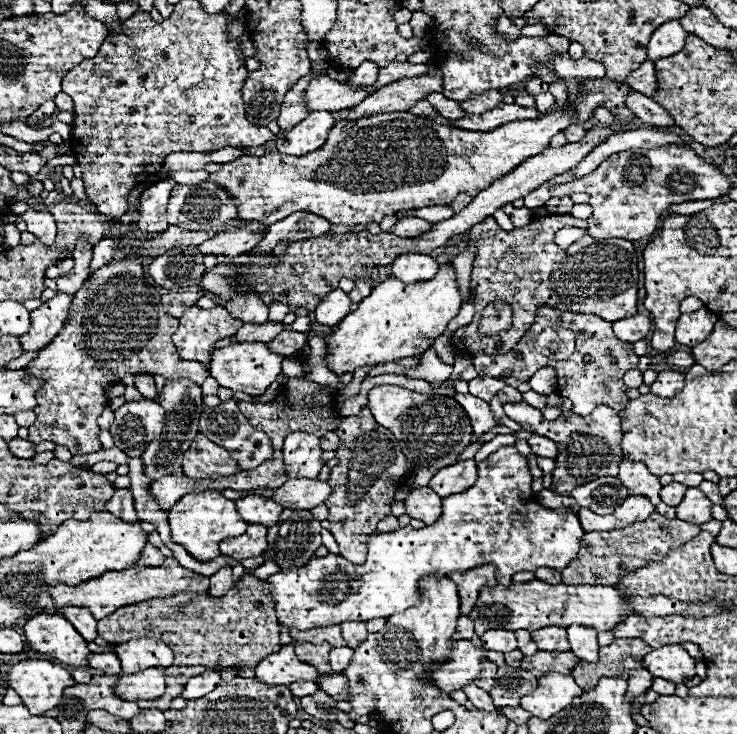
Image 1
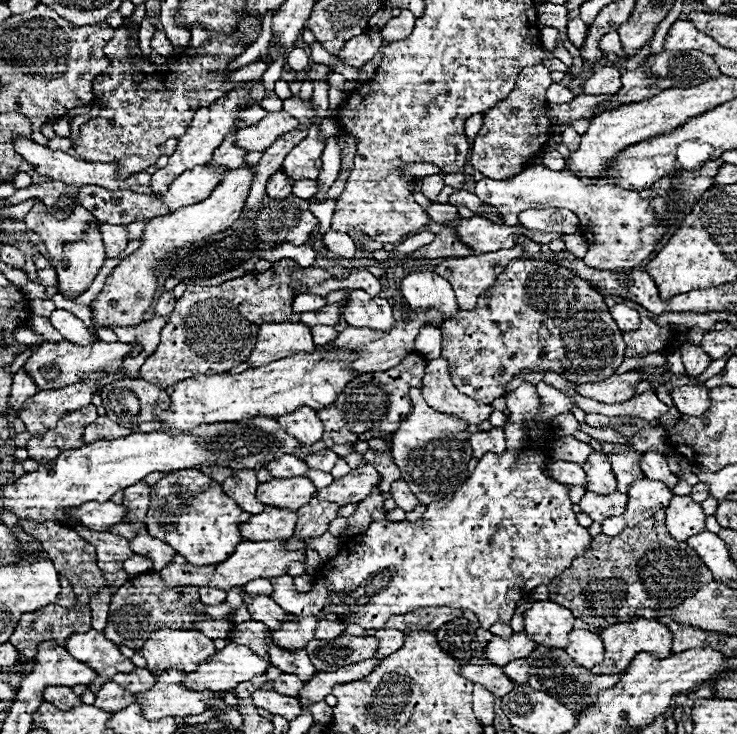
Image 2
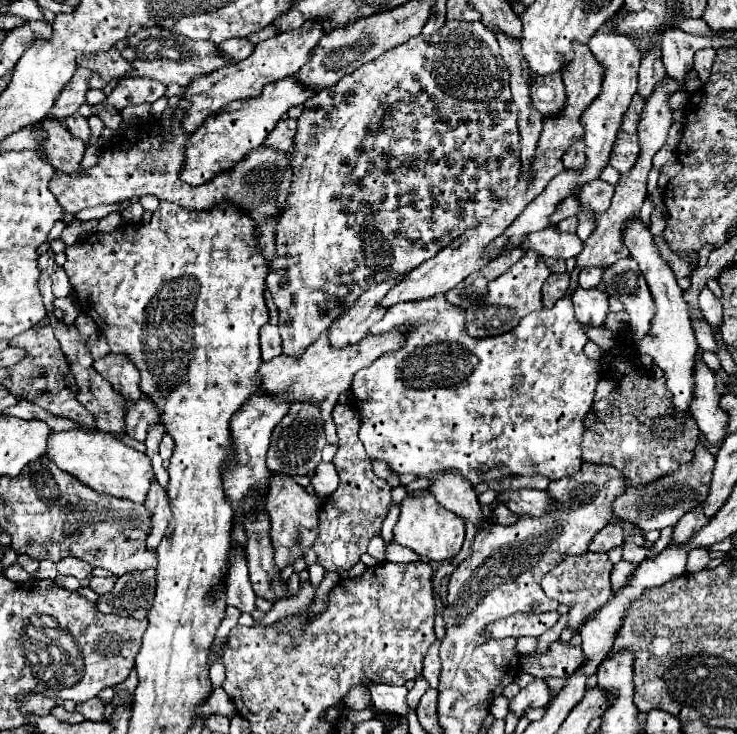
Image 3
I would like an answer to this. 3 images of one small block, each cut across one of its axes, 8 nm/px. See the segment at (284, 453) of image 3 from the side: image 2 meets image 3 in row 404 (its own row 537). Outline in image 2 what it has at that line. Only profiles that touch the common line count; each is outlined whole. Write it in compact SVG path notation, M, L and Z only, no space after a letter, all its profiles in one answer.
M312 498L302 510L298 510L294 536L288 538L290 544L286 544L286 548L302 548L306 540L312 540L314 536L322 536L322 532L328 530L328 524L336 518L336 510L338 504Z

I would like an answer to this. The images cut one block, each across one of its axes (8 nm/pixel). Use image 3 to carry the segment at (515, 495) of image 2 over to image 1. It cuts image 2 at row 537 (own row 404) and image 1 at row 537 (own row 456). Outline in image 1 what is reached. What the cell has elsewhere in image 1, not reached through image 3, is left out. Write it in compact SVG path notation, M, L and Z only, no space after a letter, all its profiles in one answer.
M514 446L500 448L492 452L486 460L476 464L478 480L472 488L460 494L450 494L442 500L442 516L436 524L426 526L422 530L414 530L412 526L398 528L388 534L372 534L368 538L368 560L366 564L350 564L342 556L328 554L324 558L310 558L304 568L294 568L290 572L278 572L268 578L274 586L272 596L276 600L278 622L286 628L310 630L324 626L338 626L342 622L366 622L372 618L388 618L396 612L402 612L414 602L420 600L418 580L424 576L444 576L450 572L466 572L470 568L482 564L496 564L498 584L508 586L512 582L514 572L522 570L538 570L552 568L562 570L572 560L578 558L580 540L584 530L578 522L576 514L570 514L568 508L548 510L542 508L532 496L532 474L528 468L528 460L516 452Z

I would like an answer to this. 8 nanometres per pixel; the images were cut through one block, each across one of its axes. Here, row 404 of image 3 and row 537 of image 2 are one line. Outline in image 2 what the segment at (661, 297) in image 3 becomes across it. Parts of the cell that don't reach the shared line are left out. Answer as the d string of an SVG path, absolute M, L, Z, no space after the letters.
M672 496L670 506L666 508L666 528L676 540L688 540L694 534L706 530L706 514L702 506L690 496Z

